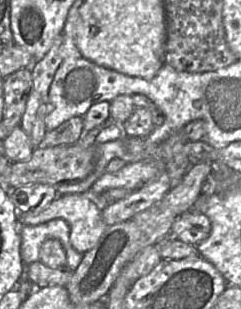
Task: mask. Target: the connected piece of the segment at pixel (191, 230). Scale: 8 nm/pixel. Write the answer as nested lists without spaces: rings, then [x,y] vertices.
[[[187,212],[172,223],[170,235],[186,244],[196,246],[211,232],[211,222],[200,212]]]

